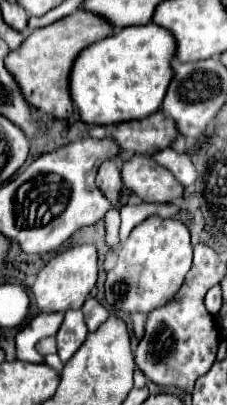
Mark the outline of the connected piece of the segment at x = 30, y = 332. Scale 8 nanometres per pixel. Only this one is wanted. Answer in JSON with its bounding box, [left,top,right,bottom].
[16,313,64,363]

